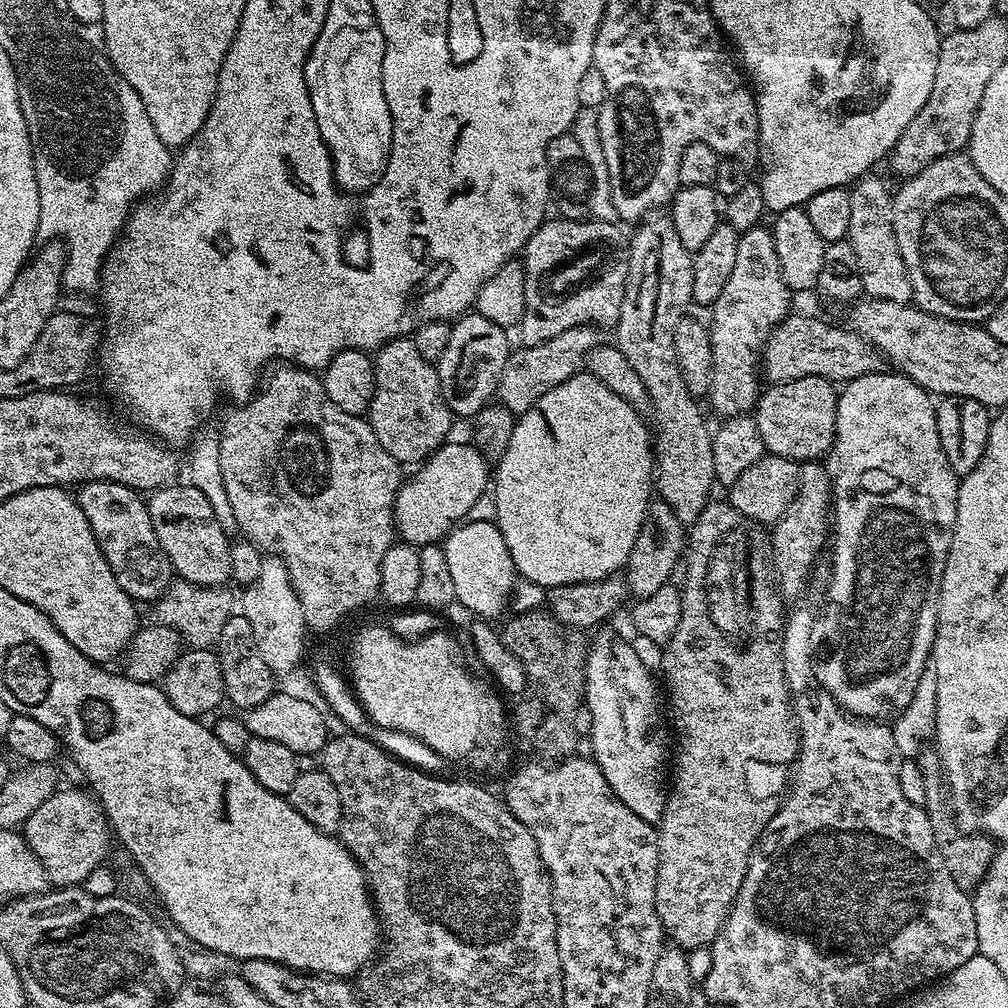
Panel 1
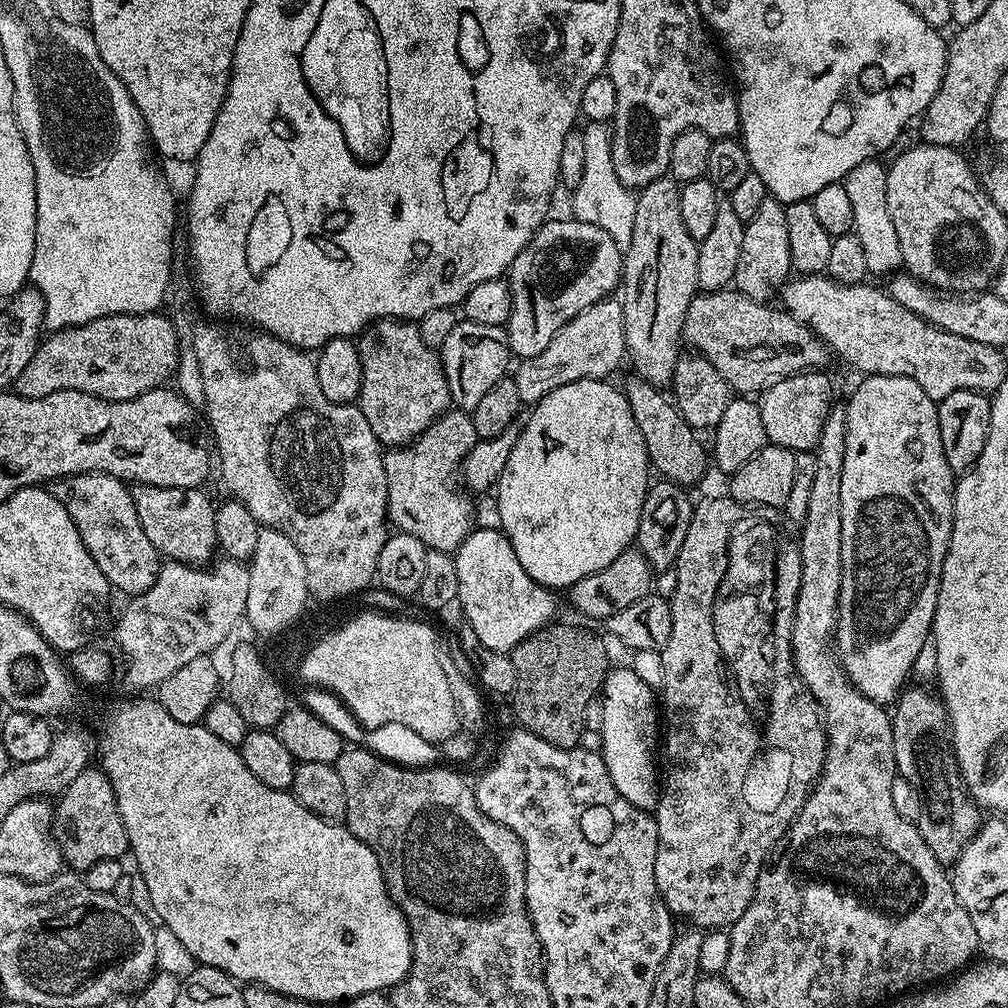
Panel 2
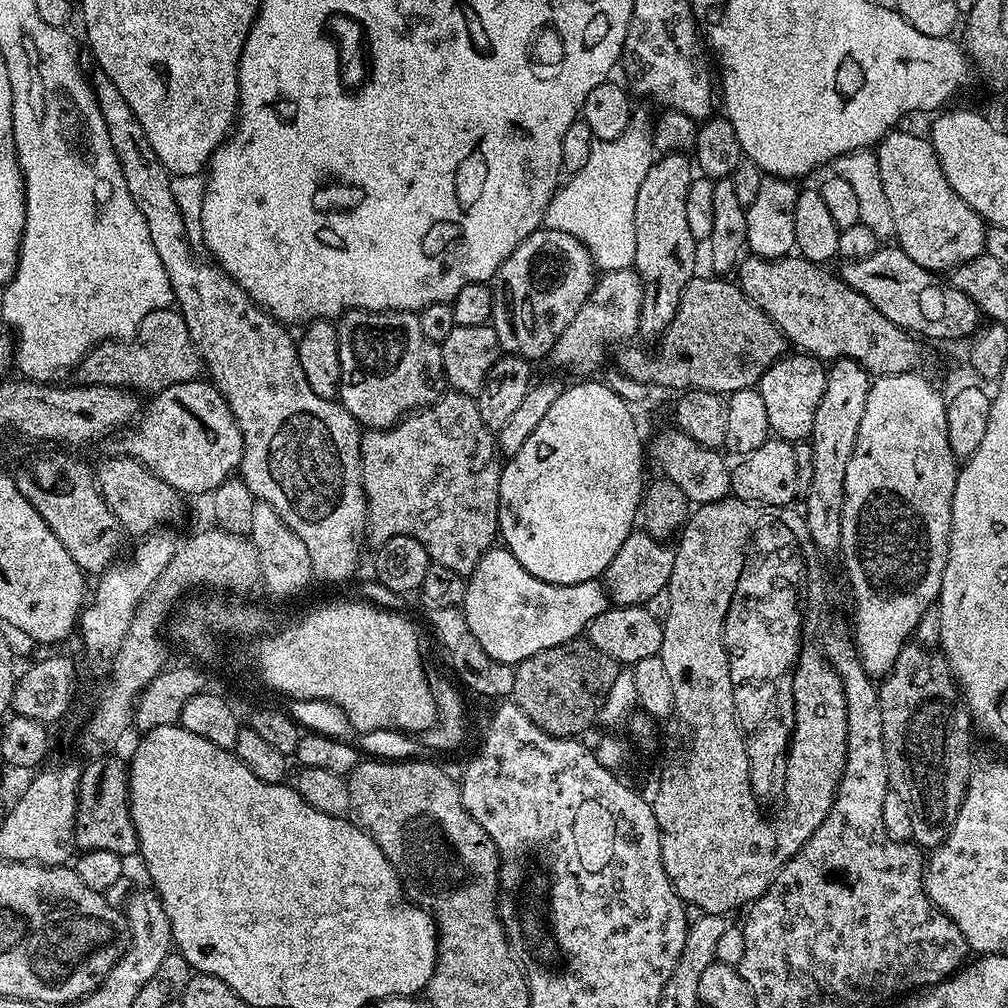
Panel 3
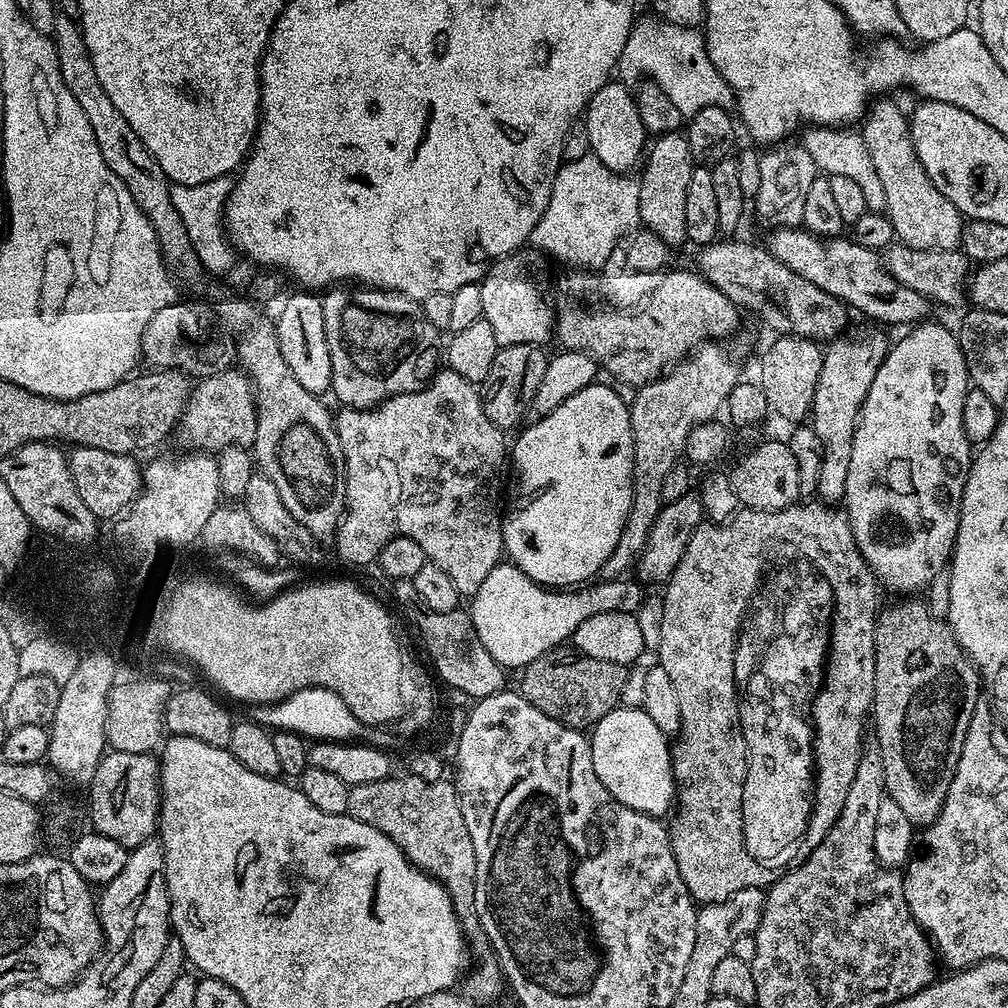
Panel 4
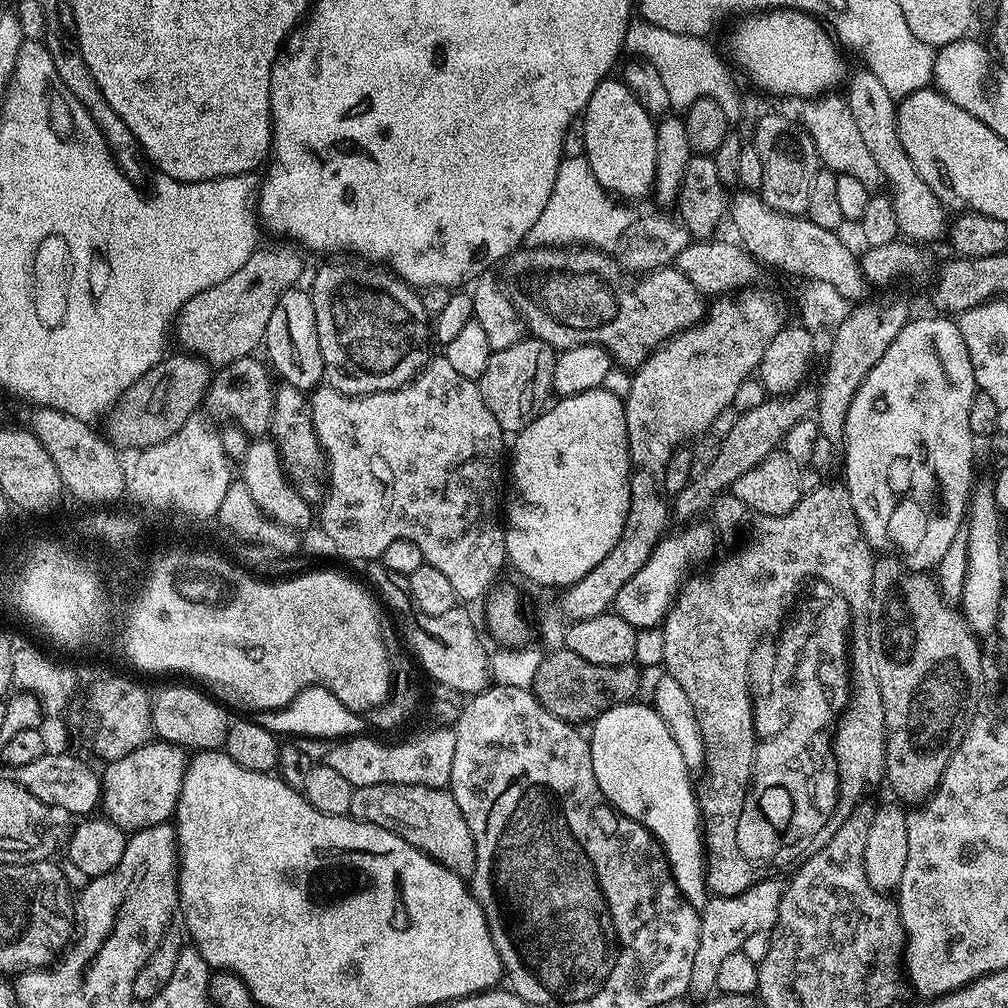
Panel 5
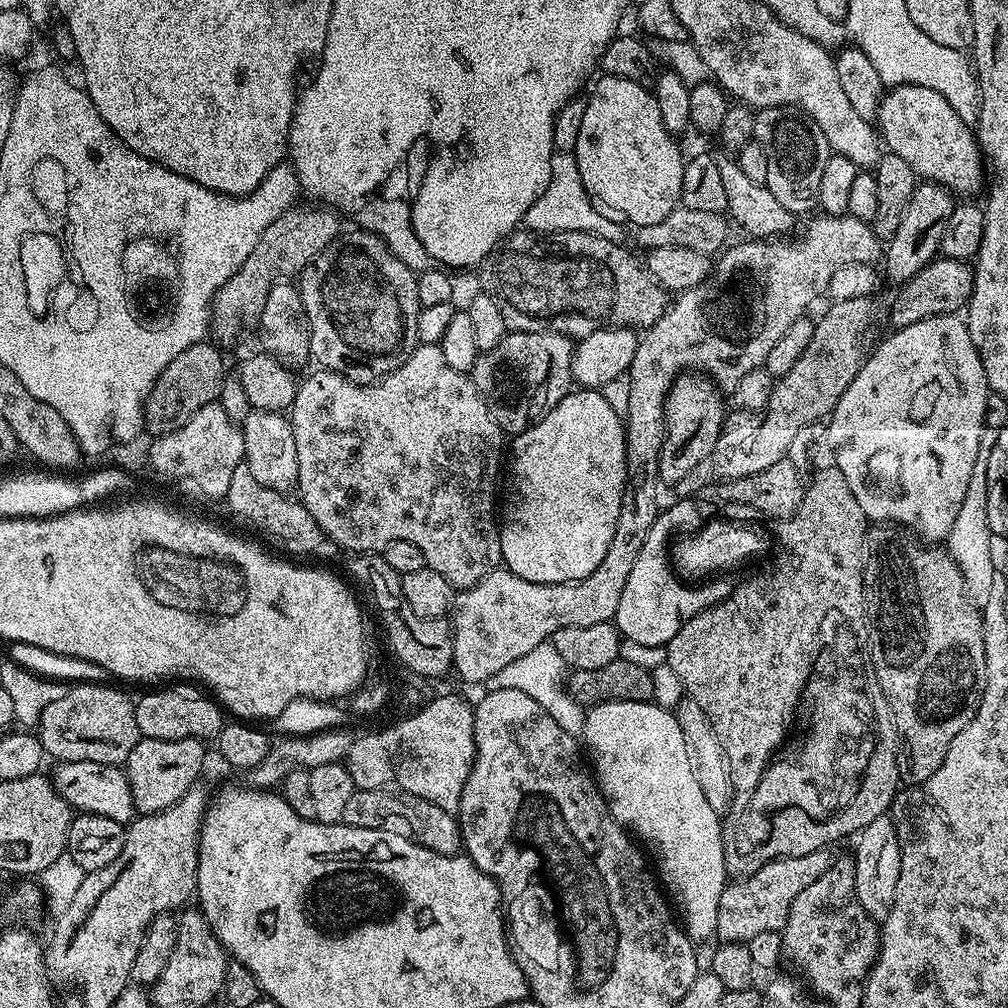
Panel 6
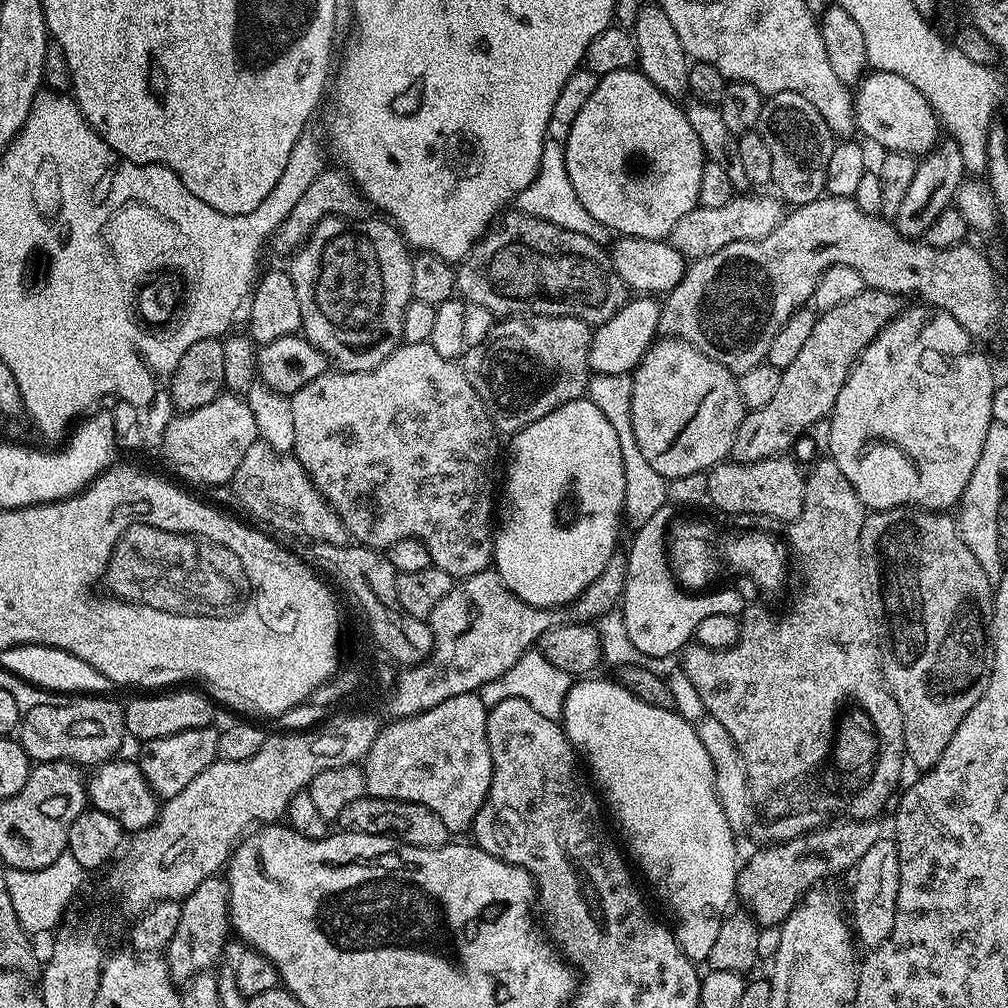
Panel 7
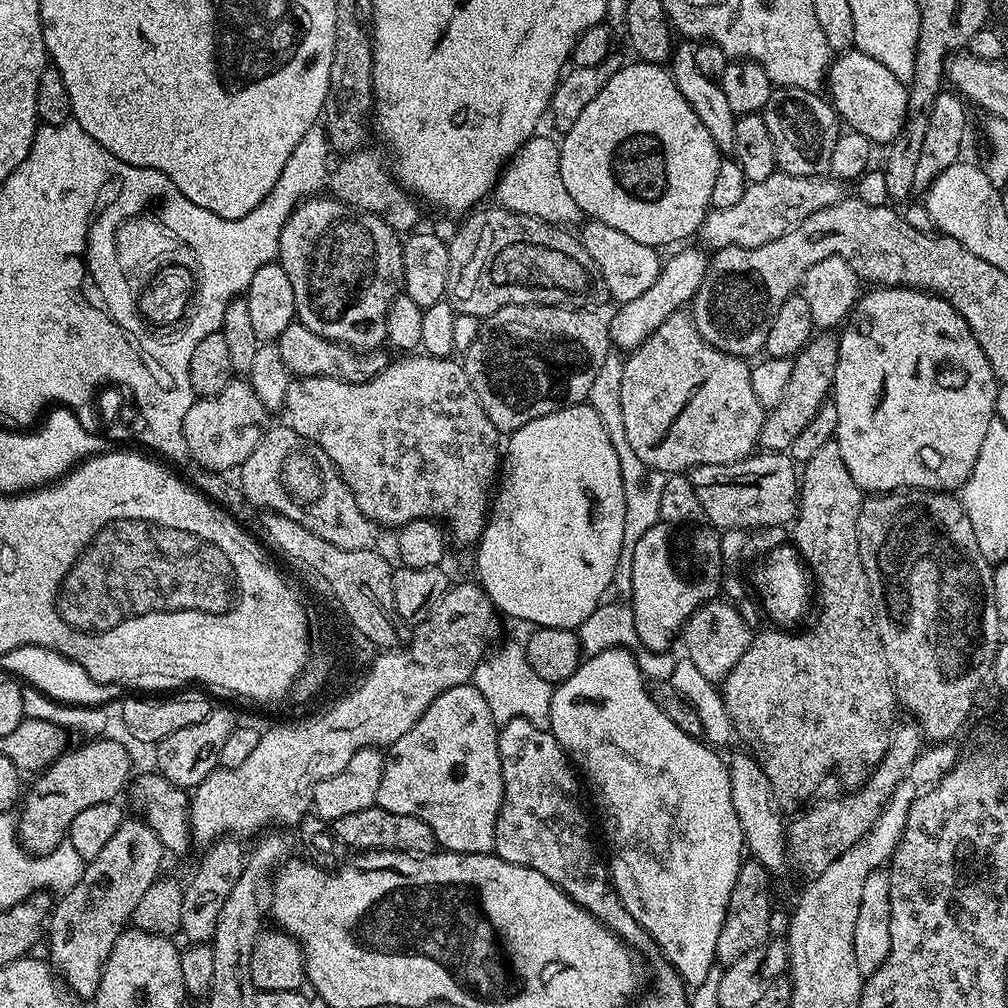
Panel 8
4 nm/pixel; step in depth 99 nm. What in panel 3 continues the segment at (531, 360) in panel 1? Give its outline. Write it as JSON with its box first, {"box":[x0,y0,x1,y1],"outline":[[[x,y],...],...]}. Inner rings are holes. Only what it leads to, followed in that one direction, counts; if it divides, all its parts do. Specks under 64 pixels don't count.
{"box":[550,268,644,374],"outline":[[[632,268],[605,272],[596,281],[588,300],[574,314],[574,322],[562,330],[558,342],[554,342],[550,361],[556,368],[573,368],[576,372],[592,374],[608,356],[608,348],[623,345],[640,331],[640,315],[644,301],[644,283]]]}

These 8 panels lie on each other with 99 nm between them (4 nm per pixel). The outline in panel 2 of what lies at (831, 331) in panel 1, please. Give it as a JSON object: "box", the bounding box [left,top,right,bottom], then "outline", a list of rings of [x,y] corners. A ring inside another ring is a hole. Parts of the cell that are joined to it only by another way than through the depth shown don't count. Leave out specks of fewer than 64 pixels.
{"box":[683,290,830,394],"outline":[[[739,290],[723,292],[700,292],[692,297],[684,319],[683,343],[693,353],[705,356],[726,378],[729,389],[736,394],[763,394],[774,382],[782,382],[799,372],[827,369],[830,349],[822,338],[818,338],[798,318],[784,311],[783,307],[771,308],[771,303],[753,300]]]}

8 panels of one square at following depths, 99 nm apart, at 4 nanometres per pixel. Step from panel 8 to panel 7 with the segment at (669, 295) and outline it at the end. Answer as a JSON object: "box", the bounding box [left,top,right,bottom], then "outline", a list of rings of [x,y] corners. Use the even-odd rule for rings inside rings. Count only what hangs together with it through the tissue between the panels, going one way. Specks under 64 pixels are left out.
{"box":[588,294,661,375],"outline":[[[640,294],[627,300],[618,314],[614,314],[614,318],[593,331],[588,355],[589,369],[602,375],[626,375],[635,372],[640,359],[647,354],[660,332],[661,307],[661,301],[648,294]]]}

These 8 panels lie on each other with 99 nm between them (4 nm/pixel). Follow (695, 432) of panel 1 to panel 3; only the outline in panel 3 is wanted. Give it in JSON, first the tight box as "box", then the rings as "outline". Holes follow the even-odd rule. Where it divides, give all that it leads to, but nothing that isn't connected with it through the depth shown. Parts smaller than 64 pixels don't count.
{"box":[634,152,698,337],"outline":[[[670,152],[661,155],[646,170],[642,186],[638,189],[638,202],[634,202],[634,230],[636,231],[636,263],[634,271],[644,283],[644,301],[640,315],[639,335],[663,337],[678,310],[678,302],[684,287],[694,279],[692,272],[696,268],[696,248],[698,242],[690,234],[690,225],[686,223],[686,190],[690,190],[694,179],[694,168],[689,157],[682,152]]]}

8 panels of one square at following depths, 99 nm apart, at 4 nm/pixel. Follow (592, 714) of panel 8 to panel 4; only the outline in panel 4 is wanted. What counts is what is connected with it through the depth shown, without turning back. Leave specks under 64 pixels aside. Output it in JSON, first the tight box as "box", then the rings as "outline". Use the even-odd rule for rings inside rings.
{"box":[591,707,677,818],"outline":[[[624,707],[613,708],[610,714],[602,717],[591,729],[594,774],[598,774],[598,782],[602,782],[602,786],[610,790],[612,799],[622,802],[622,806],[630,806],[630,810],[638,810],[647,816],[664,818],[668,811],[668,815],[673,811],[674,801],[677,799],[669,737],[662,730],[658,730],[658,726],[654,726],[654,718],[650,718],[650,714],[646,714],[643,707]]]}

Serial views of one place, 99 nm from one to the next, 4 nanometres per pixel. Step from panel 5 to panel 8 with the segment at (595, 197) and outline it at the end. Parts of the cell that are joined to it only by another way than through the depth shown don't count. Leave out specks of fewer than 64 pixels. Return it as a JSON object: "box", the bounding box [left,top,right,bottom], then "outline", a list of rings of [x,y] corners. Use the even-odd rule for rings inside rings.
{"box":[494,134,582,226],"outline":[[[543,134],[529,138],[508,161],[504,171],[500,173],[500,179],[496,181],[494,196],[500,199],[497,200],[499,207],[545,220],[547,224],[572,226],[568,224],[579,225],[582,220],[578,202],[570,198],[566,185],[562,182],[559,143]]]}

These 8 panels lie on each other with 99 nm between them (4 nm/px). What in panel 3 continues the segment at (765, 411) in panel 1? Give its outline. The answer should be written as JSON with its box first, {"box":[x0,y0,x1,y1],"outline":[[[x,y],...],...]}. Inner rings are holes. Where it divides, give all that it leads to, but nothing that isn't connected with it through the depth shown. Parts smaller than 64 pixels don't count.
{"box":[758,354,828,442],"outline":[[[785,354],[776,360],[762,374],[758,385],[766,406],[766,418],[770,418],[771,435],[789,442],[807,441],[811,437],[814,414],[818,414],[818,402],[822,402],[828,377],[825,365],[816,357],[795,355]]]}

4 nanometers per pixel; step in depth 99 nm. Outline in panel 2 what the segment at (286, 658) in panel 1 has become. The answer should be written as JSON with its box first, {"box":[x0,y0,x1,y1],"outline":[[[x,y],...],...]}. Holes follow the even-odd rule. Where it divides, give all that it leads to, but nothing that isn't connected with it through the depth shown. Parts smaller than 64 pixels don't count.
{"box":[246,527,310,637],"outline":[[[261,527],[258,550],[254,550],[248,564],[248,573],[250,590],[246,594],[246,624],[260,636],[279,637],[305,615],[304,607],[310,603],[306,586],[306,562],[298,546],[294,546],[286,534],[273,528]]]}

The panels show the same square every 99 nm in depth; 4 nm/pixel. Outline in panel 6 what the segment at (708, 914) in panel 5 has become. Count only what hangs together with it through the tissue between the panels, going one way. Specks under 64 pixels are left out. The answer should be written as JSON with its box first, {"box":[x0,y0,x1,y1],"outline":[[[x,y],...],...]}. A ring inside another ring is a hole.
{"box":[715,848,834,942],"outline":[[[819,848],[801,856],[783,856],[766,862],[766,866],[754,870],[749,876],[725,883],[722,902],[718,902],[715,939],[720,942],[747,942],[758,934],[783,930],[790,906],[794,906],[794,898],[798,898],[798,894],[802,894],[802,890],[810,886],[814,878],[822,878],[822,874],[832,868],[834,856],[830,853],[828,848]]]}

